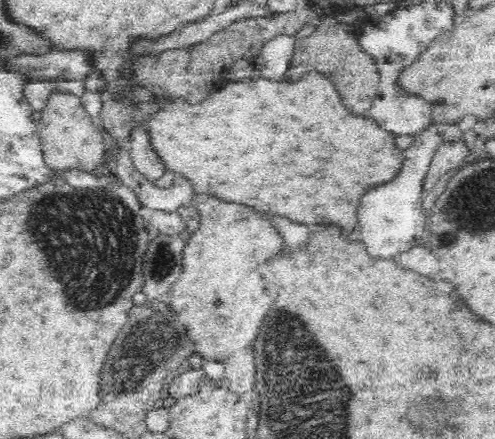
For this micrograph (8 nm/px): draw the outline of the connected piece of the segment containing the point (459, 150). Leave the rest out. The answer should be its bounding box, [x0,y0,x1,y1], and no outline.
[424,138,471,191]

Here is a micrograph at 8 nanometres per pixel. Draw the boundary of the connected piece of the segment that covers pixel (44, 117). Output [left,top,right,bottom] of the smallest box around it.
[36,93,106,179]

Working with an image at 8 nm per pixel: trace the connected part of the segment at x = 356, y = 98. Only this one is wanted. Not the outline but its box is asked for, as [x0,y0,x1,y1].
[285,4,379,116]

